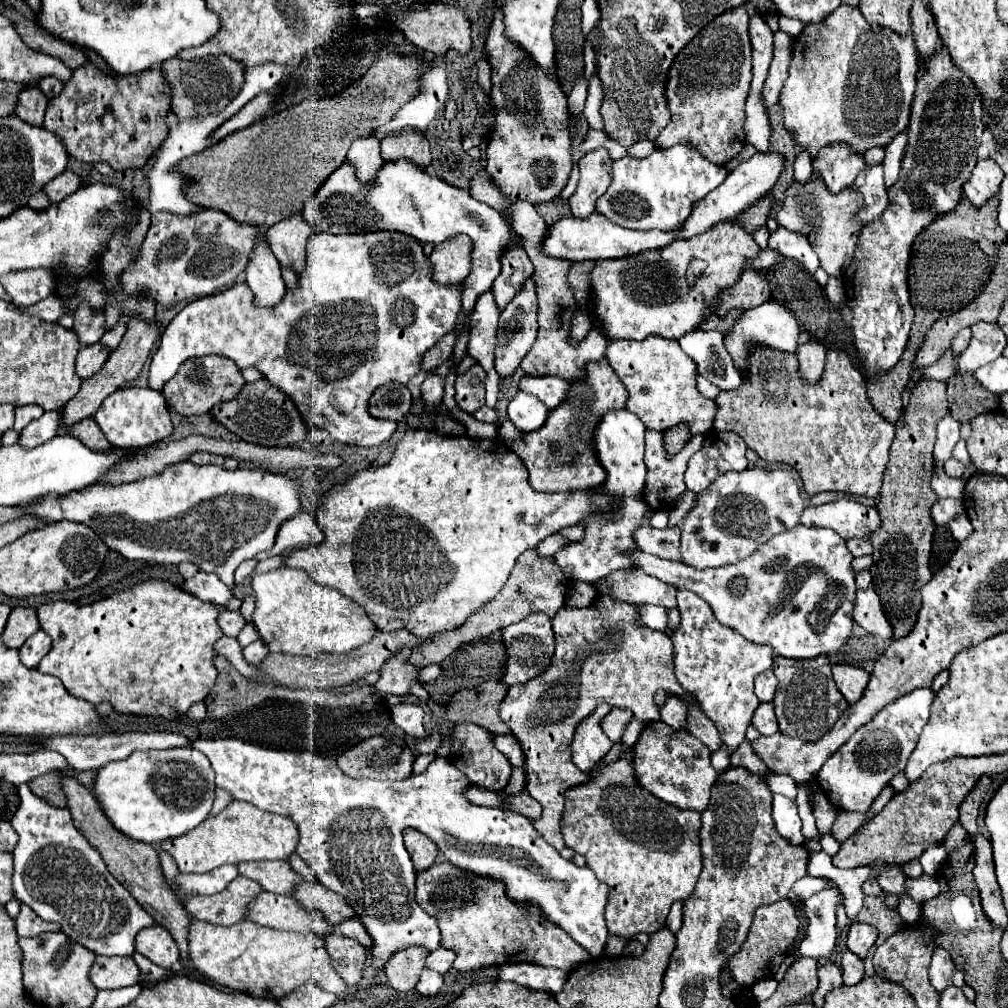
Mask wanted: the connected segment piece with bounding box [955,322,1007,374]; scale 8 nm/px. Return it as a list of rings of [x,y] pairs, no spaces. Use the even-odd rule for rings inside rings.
[[[987,322],[973,324],[971,326],[971,344],[959,356],[955,372],[957,374],[975,372],[977,368],[997,360],[1005,346],[1007,346],[1005,334],[997,324],[987,324]]]

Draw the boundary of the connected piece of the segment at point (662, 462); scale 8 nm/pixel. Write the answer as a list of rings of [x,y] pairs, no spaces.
[[[647,430],[645,432],[645,464],[647,464],[647,482],[645,482],[645,502],[657,510],[657,508],[671,508],[673,502],[683,494],[683,490],[687,488],[683,482],[683,474],[687,470],[687,462],[689,458],[701,448],[703,444],[703,436],[693,436],[689,440],[689,444],[675,456],[675,458],[667,458],[665,448],[663,448],[663,434],[655,432],[655,430]]]

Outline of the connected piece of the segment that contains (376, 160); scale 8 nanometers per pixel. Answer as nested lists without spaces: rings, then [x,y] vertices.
[[[375,136],[355,140],[347,152],[347,160],[355,166],[357,178],[361,182],[371,182],[379,166],[383,166],[383,158],[379,154],[379,140]]]

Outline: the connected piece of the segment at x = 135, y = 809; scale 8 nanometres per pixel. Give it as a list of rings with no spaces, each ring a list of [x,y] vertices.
[[[191,746],[143,750],[99,768],[93,794],[115,830],[131,840],[157,846],[163,840],[187,834],[207,818],[215,794],[215,772],[207,756]]]

